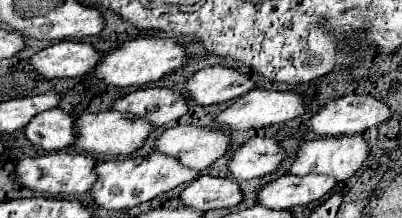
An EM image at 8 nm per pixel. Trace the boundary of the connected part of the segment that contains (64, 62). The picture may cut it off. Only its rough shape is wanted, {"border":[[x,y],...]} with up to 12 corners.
{"border":[[61,40],[27,62],[45,78],[75,78],[93,70],[99,52]]}

